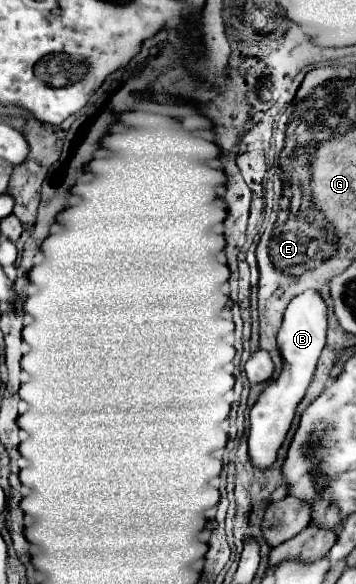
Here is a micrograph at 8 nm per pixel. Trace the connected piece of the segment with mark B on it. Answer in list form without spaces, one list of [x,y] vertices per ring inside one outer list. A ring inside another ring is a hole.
[[[311,291],[301,293],[301,297],[295,297],[285,311],[283,325],[277,333],[277,347],[283,361],[283,369],[279,377],[263,389],[263,393],[257,397],[257,403],[251,407],[249,413],[249,455],[255,461],[255,465],[271,465],[271,461],[275,461],[277,451],[295,417],[295,409],[313,379],[317,359],[325,347],[327,331],[325,311],[327,307],[321,295]]]

